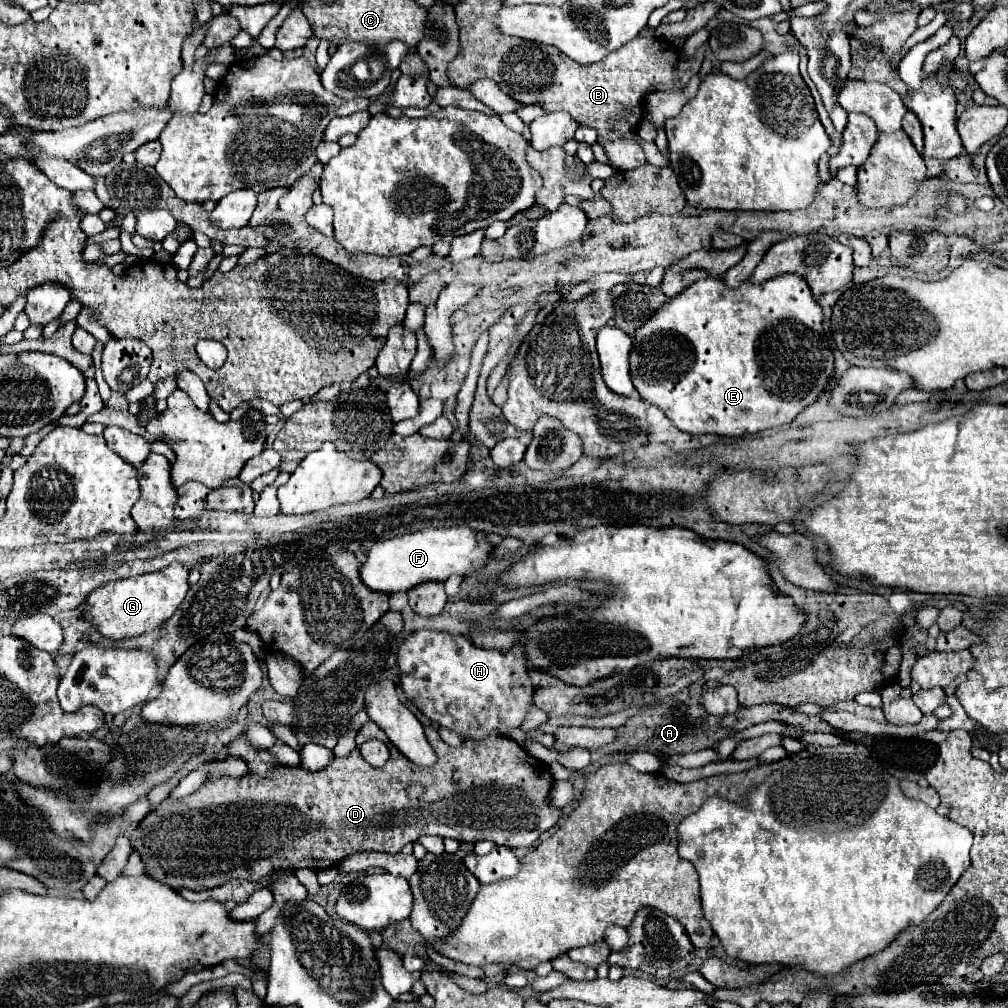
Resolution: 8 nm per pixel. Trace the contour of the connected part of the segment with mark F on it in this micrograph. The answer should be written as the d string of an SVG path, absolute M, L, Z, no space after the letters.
M449 527L449 529L421 529L415 533L403 533L401 537L395 539L385 539L375 543L369 551L367 551L367 559L359 569L361 581L379 593L395 593L395 591L409 591L419 583L425 581L445 581L449 575L465 575L471 567L473 561L481 561L487 559L491 553L493 545L483 537L479 539L477 533L469 527Z

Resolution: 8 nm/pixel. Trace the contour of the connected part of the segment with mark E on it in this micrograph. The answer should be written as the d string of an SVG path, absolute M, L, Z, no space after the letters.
M783 273L777 279L773 277L763 283L753 283L753 281L745 279L745 281L741 281L739 287L725 285L725 279L721 275L717 275L717 277L709 275L707 279L695 281L685 291L681 291L677 297L669 299L665 305L661 305L661 309L657 309L657 313L653 313L653 317L649 317L649 321L645 321L645 325L641 325L641 329L637 329L637 333L633 337L633 349L629 353L631 379L633 379L633 385L635 385L637 393L641 395L641 399L659 407L675 423L675 427L685 433L691 433L691 435L715 433L721 437L727 437L727 435L741 437L745 433L759 433L765 429L773 429L783 423L789 423L799 411L803 411L807 405L811 405L825 389L827 379L833 375L833 353L825 345L821 321L823 321L821 307L813 299L807 281L803 277L799 277L797 273Z

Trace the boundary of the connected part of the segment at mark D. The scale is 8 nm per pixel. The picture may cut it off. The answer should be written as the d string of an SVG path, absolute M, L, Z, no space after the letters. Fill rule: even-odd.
M367 721L357 733L357 747L347 757L335 757L325 769L309 771L303 765L275 767L265 777L257 773L247 773L245 777L215 777L207 779L195 793L173 799L167 797L157 805L131 833L133 851L141 855L145 873L169 885L171 889L191 889L205 891L219 887L233 879L259 881L281 869L309 867L321 871L327 867L337 867L341 859L353 855L355 851L387 851L399 853L407 843L415 843L421 835L451 837L457 841L477 843L493 841L505 847L531 847L539 833L549 831L561 817L561 809L551 805L553 775L549 767L531 757L519 743L509 737L493 735L489 739L467 739L461 747L449 747L441 741L435 727L425 727L427 741L437 753L437 761L429 767L413 765L397 747L391 745L385 733ZM379 739L389 747L391 759L383 767L371 767L363 761L359 745L365 741ZM409 783L423 783L425 795L419 801L411 801L405 795Z

